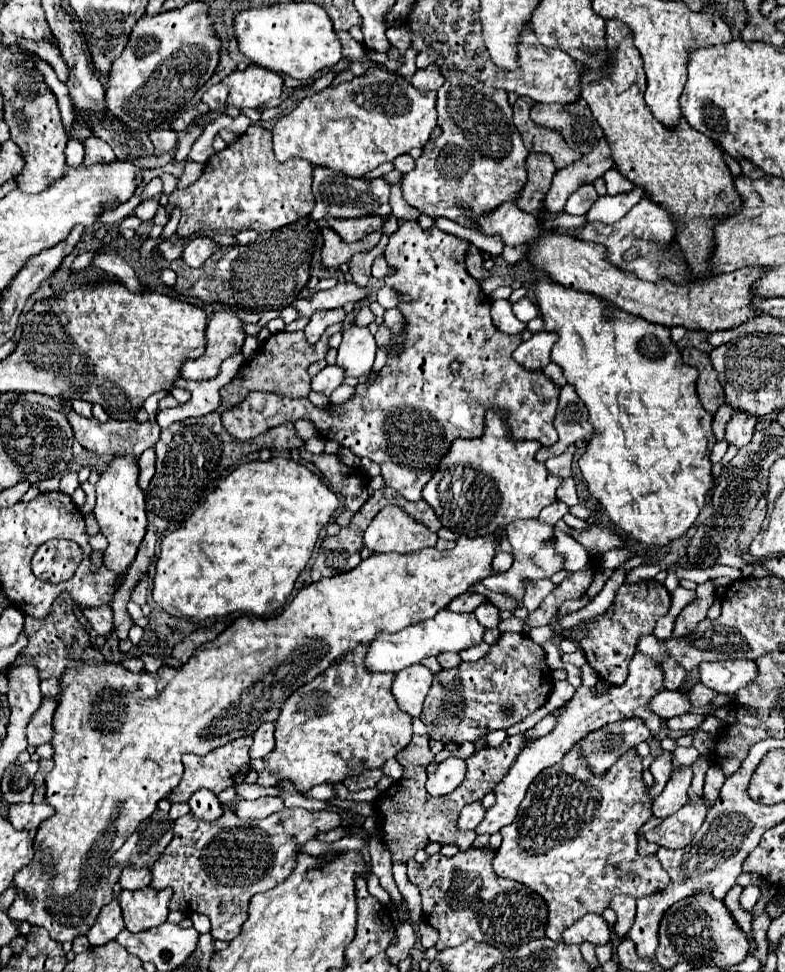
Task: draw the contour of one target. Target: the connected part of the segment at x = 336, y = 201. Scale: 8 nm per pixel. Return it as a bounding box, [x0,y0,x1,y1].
[309,167,391,221]

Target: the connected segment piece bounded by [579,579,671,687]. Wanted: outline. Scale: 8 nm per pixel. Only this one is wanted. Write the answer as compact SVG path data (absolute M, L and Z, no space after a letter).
M639 581L639 583L623 583L613 599L613 611L601 613L589 621L581 621L579 625L587 627L587 635L579 639L579 647L583 649L587 663L595 669L597 677L607 685L617 687L625 683L627 667L637 651L637 641L641 635L653 633L653 627L659 617L667 615L671 607L671 597L665 585L659 581Z

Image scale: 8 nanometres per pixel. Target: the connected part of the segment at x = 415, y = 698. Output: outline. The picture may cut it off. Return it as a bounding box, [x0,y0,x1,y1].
[393,665,433,717]

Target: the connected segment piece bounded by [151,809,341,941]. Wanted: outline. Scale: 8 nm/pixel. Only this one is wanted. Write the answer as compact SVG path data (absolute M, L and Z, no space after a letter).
M281 809L267 819L239 819L235 813L225 811L221 821L201 821L193 815L179 817L175 821L175 835L161 857L151 867L153 881L151 887L155 889L173 889L173 897L169 903L169 911L183 911L183 913L203 913L211 919L211 933L215 939L231 941L241 933L241 927L247 919L249 901L255 893L263 893L279 883L283 883L289 873L297 865L297 855L301 847L313 839L317 833L327 833L341 825L341 815L335 811L307 811L307 809Z

